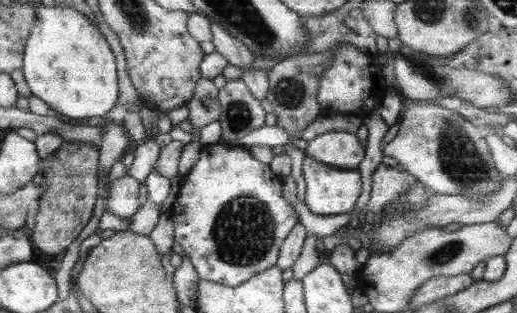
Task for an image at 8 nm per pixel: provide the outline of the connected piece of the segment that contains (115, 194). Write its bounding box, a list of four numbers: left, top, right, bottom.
[106,174,139,218]

